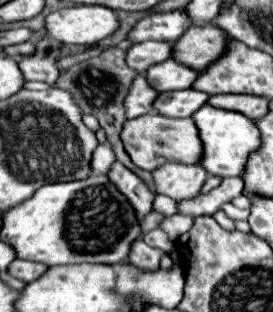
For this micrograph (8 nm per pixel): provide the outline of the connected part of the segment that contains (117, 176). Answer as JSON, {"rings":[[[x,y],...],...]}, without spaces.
{"rings":[[[116,160],[108,170],[108,178],[130,200],[130,204],[138,214],[138,220],[150,212],[154,202],[154,192],[132,170],[124,168],[124,164],[118,164]]]}

